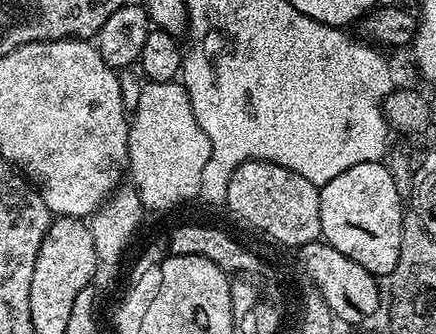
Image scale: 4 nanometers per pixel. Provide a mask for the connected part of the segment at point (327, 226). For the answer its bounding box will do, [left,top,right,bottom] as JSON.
[318,161,404,278]

